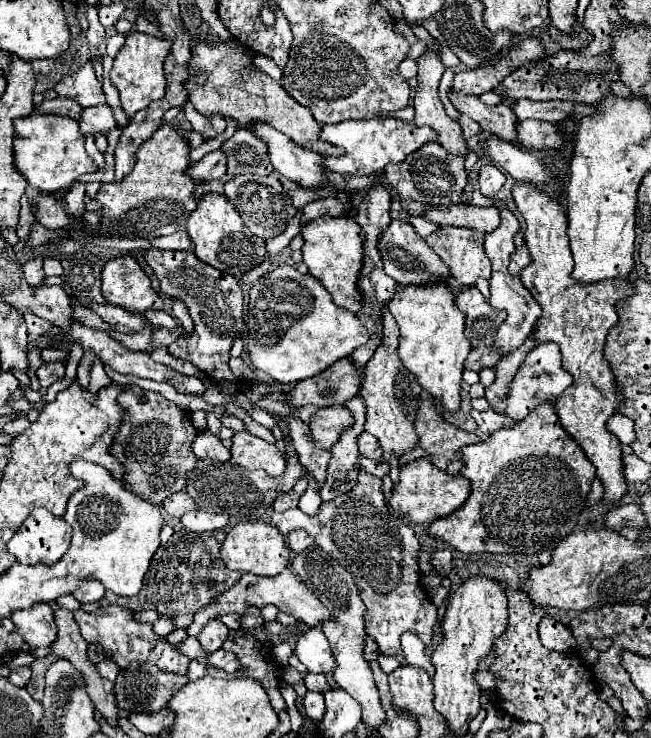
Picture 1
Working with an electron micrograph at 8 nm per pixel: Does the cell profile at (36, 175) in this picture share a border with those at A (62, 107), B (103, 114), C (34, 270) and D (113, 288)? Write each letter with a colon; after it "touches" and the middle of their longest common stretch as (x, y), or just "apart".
A: touches (55, 114)
B: touches (79, 128)
C: apart
D: apart

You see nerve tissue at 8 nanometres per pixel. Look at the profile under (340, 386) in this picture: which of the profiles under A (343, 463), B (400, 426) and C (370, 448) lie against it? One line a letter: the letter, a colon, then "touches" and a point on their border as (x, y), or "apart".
A: touches (350, 398)
B: touches (361, 381)
C: apart

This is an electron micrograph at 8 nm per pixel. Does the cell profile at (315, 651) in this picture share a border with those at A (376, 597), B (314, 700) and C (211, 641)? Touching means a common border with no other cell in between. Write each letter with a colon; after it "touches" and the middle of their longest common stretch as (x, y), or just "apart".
A: apart
B: apart
C: apart

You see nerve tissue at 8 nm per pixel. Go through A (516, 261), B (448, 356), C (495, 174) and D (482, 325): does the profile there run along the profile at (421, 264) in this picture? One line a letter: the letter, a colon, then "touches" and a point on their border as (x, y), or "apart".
A: apart
B: touches (423, 284)
C: apart
D: apart

